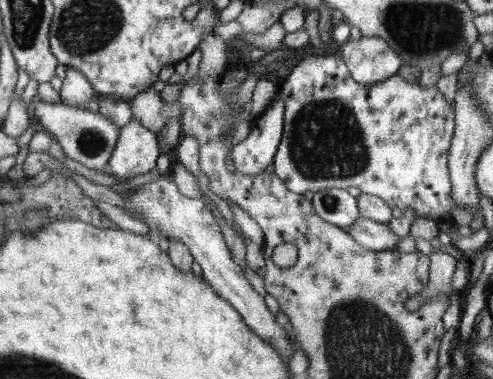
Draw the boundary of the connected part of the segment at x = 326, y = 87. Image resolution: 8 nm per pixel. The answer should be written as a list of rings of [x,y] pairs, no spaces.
[[[305,56],[305,58],[297,58],[297,62],[291,64],[291,72],[289,76],[281,82],[279,86],[279,96],[283,100],[283,134],[281,134],[281,144],[273,156],[273,174],[279,178],[279,182],[283,182],[283,186],[291,192],[291,194],[299,194],[303,196],[305,192],[323,192],[323,190],[347,190],[347,188],[357,188],[361,194],[371,194],[381,198],[385,204],[389,204],[389,208],[397,208],[399,212],[415,212],[419,218],[425,220],[439,220],[443,216],[451,216],[451,210],[455,208],[455,202],[451,198],[451,182],[449,182],[449,170],[447,170],[447,156],[449,156],[449,146],[451,146],[451,138],[453,138],[453,128],[455,128],[455,106],[449,108],[449,104],[445,104],[443,96],[437,92],[435,84],[433,86],[419,86],[419,84],[411,84],[405,82],[401,76],[391,76],[387,80],[381,80],[377,84],[357,84],[351,78],[351,72],[347,70],[347,64],[339,58],[339,56]]]

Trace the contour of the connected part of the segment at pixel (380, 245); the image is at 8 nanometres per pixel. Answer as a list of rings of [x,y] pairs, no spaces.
[[[357,218],[357,222],[345,232],[367,250],[393,250],[401,242],[401,238],[389,230],[389,224],[377,224],[363,218]]]

